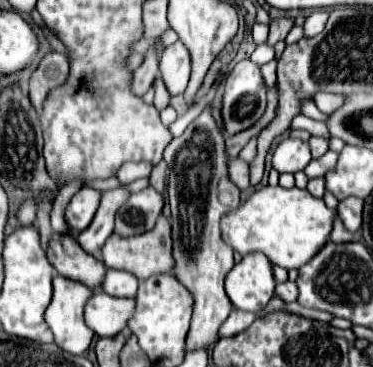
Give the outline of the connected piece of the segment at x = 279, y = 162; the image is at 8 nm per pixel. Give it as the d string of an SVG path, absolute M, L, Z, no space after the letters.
M285 138L275 154L273 154L273 168L279 172L301 172L311 162L309 146L295 138Z

